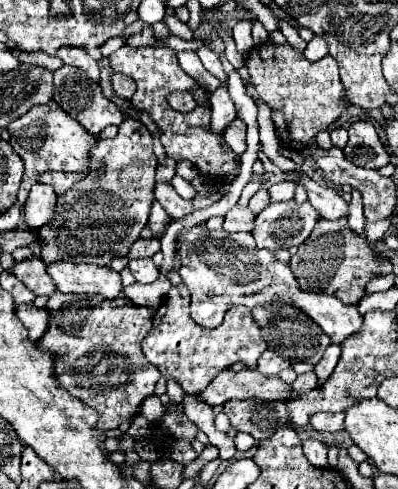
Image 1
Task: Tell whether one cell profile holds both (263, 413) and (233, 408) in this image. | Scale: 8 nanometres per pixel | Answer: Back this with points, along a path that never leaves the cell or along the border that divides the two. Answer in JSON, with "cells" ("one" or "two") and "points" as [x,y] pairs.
{"cells":"one","points":[[249,413]]}

